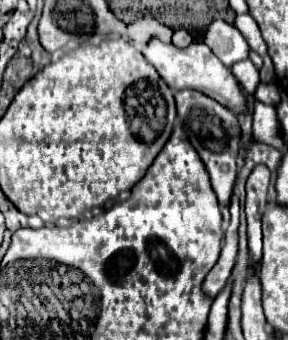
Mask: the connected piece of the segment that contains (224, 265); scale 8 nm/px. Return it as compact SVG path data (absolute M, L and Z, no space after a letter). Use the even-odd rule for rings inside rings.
M232 224L226 232L226 246L222 248L222 254L220 254L220 260L216 262L216 266L208 272L202 288L204 288L204 294L208 298L214 300L214 296L220 294L220 288L224 288L224 284L228 282L230 278L230 270L234 266L234 258L236 258L236 250L238 250L238 238L236 238L236 226Z

